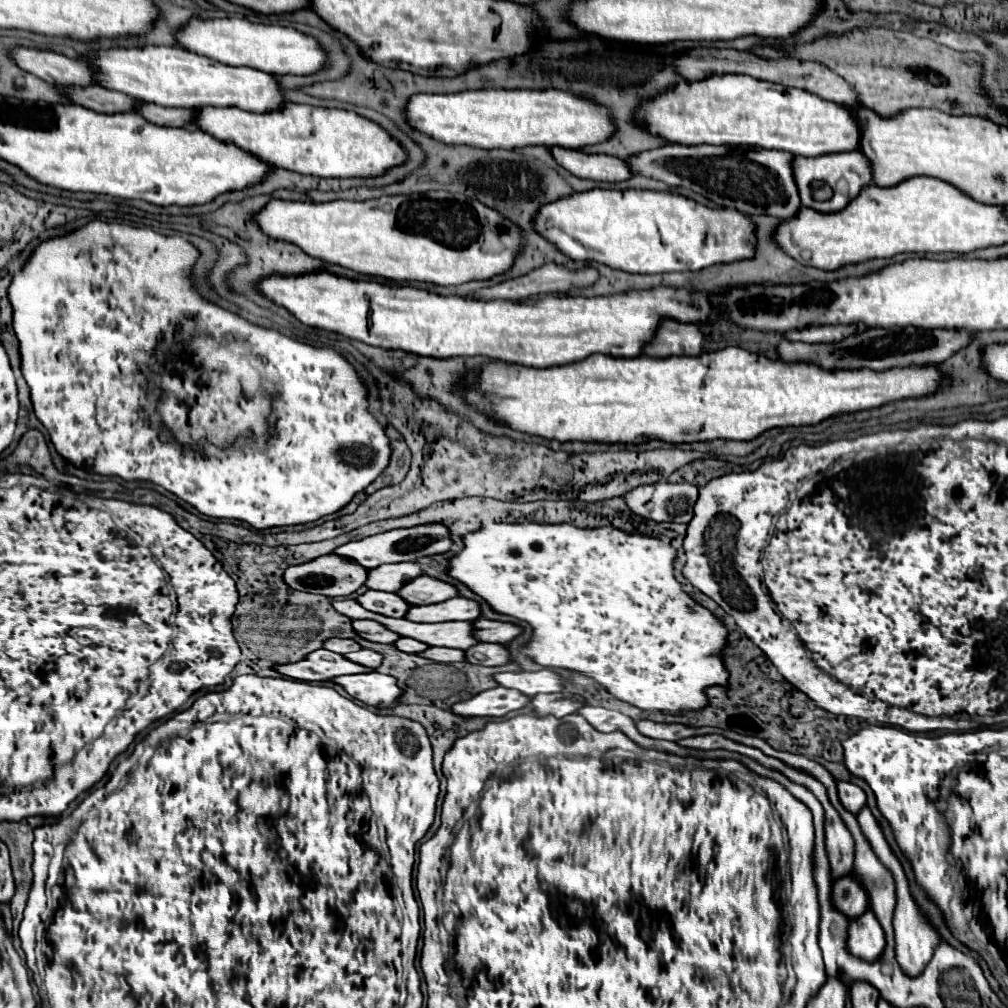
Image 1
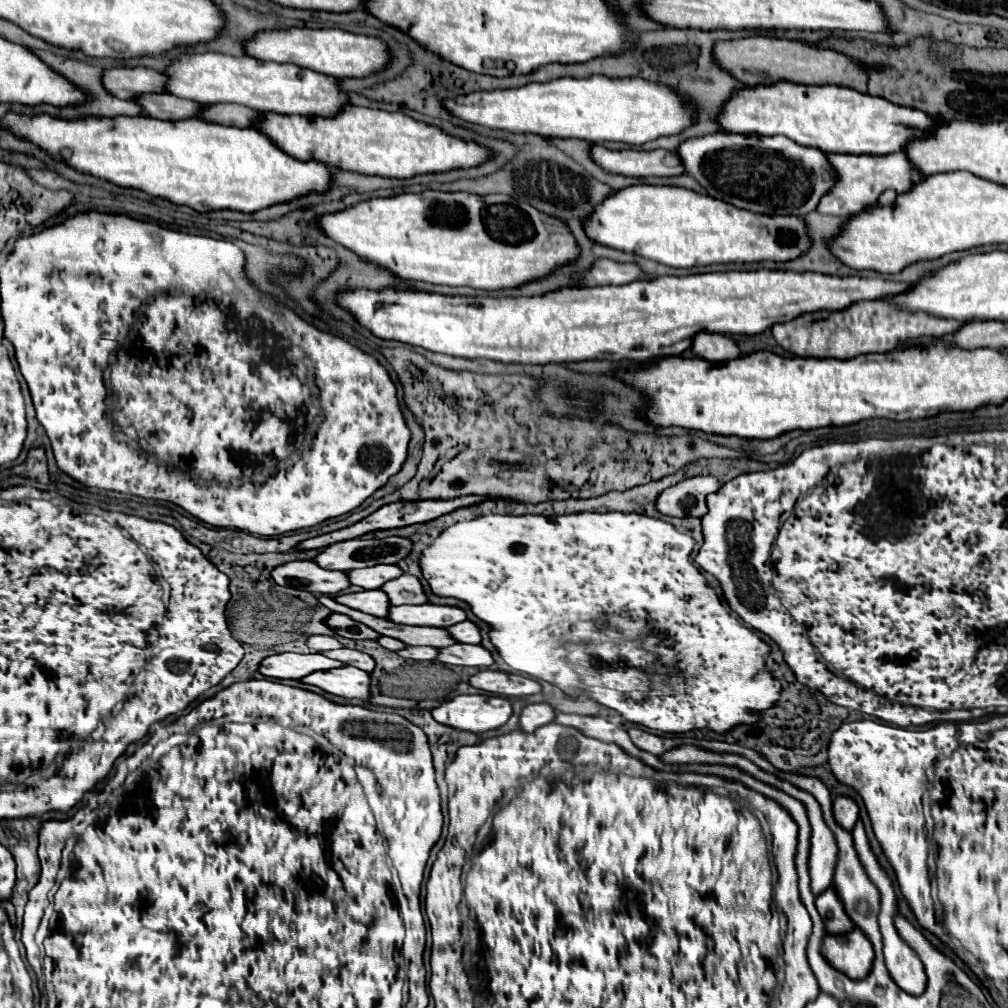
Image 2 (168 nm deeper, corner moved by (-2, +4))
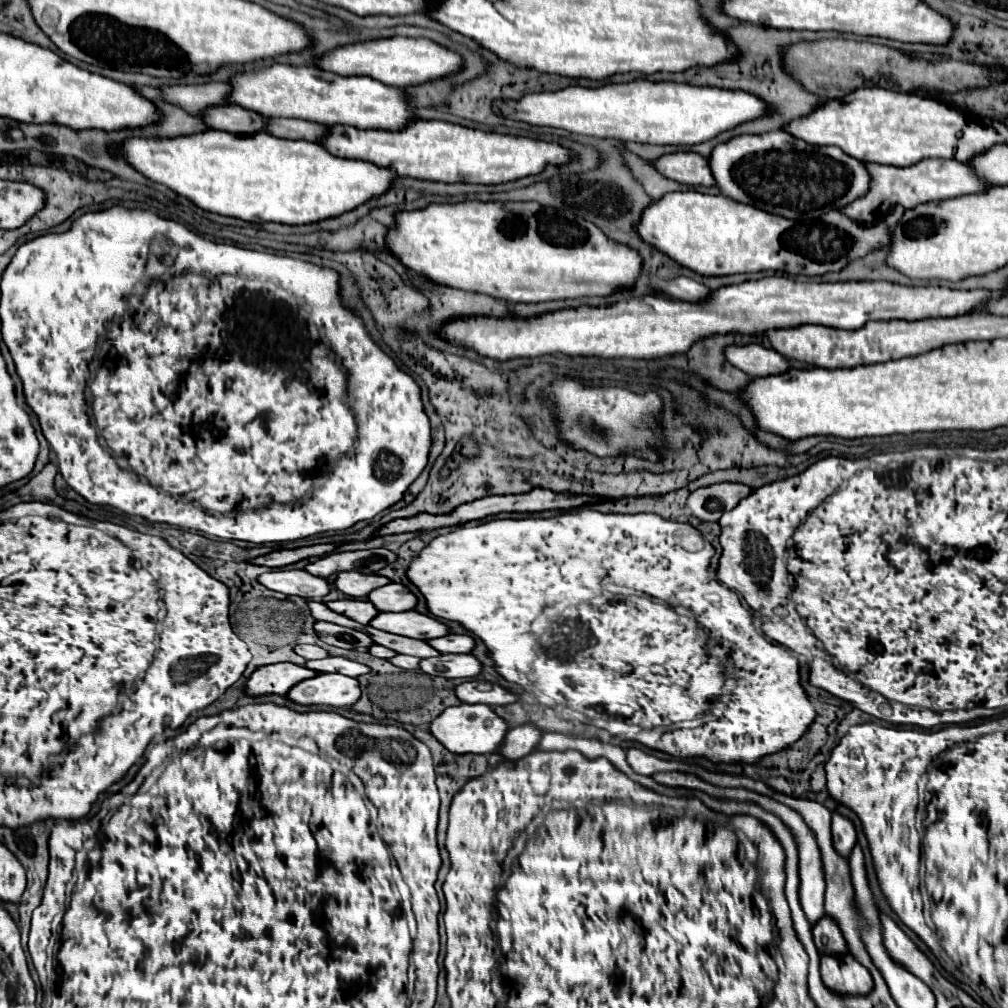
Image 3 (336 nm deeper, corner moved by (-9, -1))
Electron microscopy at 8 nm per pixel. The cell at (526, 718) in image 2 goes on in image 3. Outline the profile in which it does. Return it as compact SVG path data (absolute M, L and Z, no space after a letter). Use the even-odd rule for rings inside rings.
M515 726L509 730L499 750L503 758L519 760L535 750L541 736L543 736L543 730L535 730L535 726Z

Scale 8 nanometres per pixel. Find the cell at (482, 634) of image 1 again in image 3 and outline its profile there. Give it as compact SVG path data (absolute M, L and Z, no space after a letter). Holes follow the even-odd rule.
M449 634L443 638L433 638L429 644L435 646L435 650L441 654L463 654L475 648L475 640L469 634Z

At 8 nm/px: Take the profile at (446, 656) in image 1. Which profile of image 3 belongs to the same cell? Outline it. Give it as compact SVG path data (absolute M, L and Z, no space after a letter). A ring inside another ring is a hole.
M397 654L397 656L395 656L395 658L391 658L389 662L393 662L395 666L399 666L399 668L403 668L403 670L417 670L417 668L419 668L421 658L405 656L405 654Z

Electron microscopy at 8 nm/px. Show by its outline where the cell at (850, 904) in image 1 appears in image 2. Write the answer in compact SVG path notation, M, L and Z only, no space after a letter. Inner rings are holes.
M832 887L816 897L816 909L828 935L846 935L854 929L852 921L848 921L848 915L844 913L844 907L836 899L836 893L832 893Z

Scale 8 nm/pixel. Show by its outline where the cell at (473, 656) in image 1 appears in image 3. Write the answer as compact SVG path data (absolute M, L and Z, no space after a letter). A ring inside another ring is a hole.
M441 654L437 658L423 660L419 670L429 676L473 678L481 672L481 662L473 654Z

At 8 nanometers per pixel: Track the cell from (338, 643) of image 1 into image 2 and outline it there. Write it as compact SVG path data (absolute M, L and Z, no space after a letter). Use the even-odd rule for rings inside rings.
M312 635L312 637L308 637L306 645L308 645L314 653L322 653L322 651L328 651L328 649L342 647L336 637L326 637L326 635Z

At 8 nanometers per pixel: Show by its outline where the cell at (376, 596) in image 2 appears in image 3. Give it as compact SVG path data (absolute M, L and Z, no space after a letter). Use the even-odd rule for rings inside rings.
M345 598L345 600L327 602L327 606L339 614L345 614L345 616L357 620L359 624L369 624L371 618L375 618L375 614L379 614L379 610L375 610L375 606L369 600Z

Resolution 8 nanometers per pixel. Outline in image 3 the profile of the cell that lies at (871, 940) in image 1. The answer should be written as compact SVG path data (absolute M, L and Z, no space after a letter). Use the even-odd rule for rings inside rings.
M829 954L821 956L821 978L827 988L839 994L867 994L873 988L873 978L869 970L851 958L851 954L843 954L843 958L831 958Z

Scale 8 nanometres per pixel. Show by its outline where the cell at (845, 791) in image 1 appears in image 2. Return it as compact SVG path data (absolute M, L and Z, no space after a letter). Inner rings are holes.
M836 797L832 811L834 811L836 823L838 823L842 829L852 831L852 827L854 827L856 821L858 821L858 805L856 805L850 797Z

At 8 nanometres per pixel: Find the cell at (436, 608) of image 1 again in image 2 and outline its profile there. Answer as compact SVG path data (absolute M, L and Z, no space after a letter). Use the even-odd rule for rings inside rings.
M400 605L388 609L388 619L400 625L422 625L422 627L450 627L466 619L466 613L458 607L448 605Z

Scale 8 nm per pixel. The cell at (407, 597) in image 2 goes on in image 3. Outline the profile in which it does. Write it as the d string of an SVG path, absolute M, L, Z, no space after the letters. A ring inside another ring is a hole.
M387 584L367 596L379 612L405 612L417 606L417 596L405 584Z

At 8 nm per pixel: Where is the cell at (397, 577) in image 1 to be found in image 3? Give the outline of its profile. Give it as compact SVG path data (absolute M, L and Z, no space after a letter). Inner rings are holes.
M341 572L337 574L335 586L351 598L367 598L367 594L379 586L389 584L391 580L379 574L359 574L359 572Z

